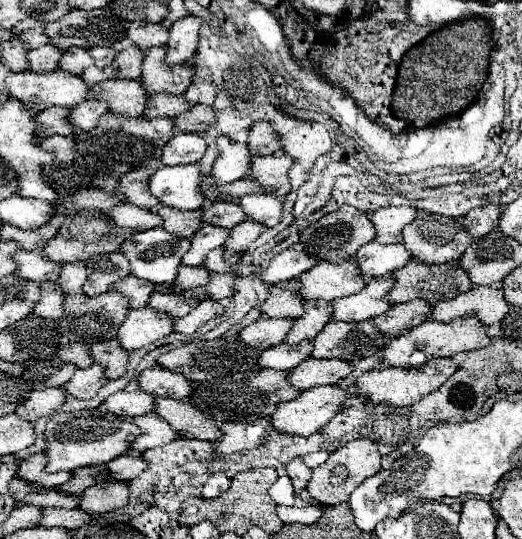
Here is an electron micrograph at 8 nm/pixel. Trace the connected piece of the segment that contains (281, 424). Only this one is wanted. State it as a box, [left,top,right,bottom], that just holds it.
[270,385,348,435]

